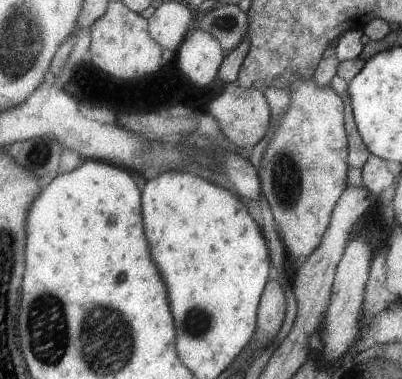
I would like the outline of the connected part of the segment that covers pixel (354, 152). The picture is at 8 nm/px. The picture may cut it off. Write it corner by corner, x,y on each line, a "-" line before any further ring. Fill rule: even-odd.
351,102
345,104
347,107
347,136
350,138
348,144
349,153
347,157
346,184
365,187
363,182
363,168
371,157
371,152
364,143
363,137
358,130
353,114

